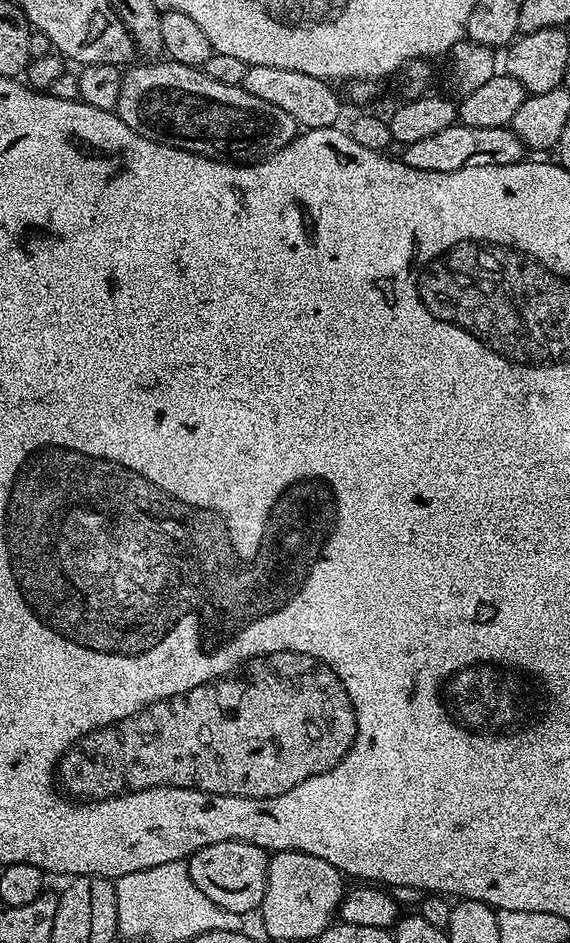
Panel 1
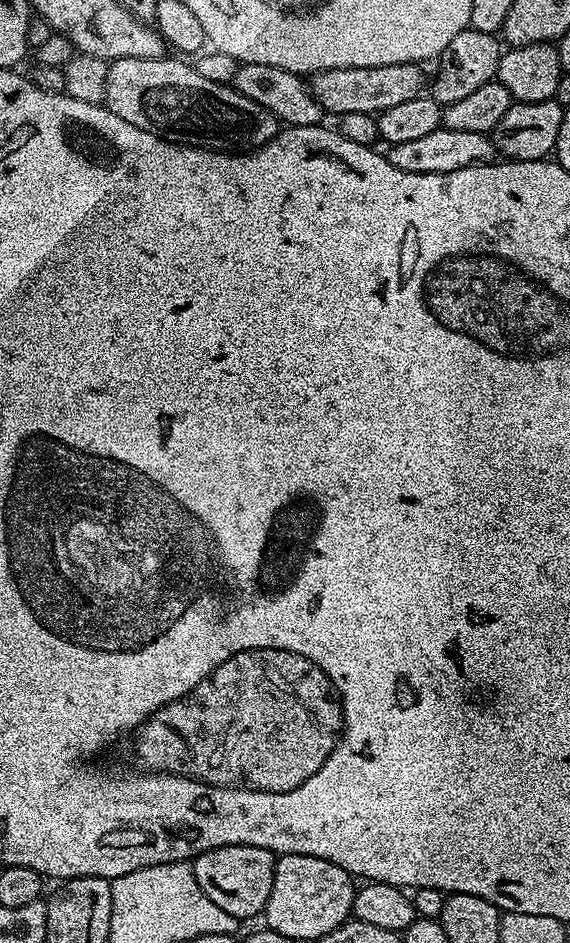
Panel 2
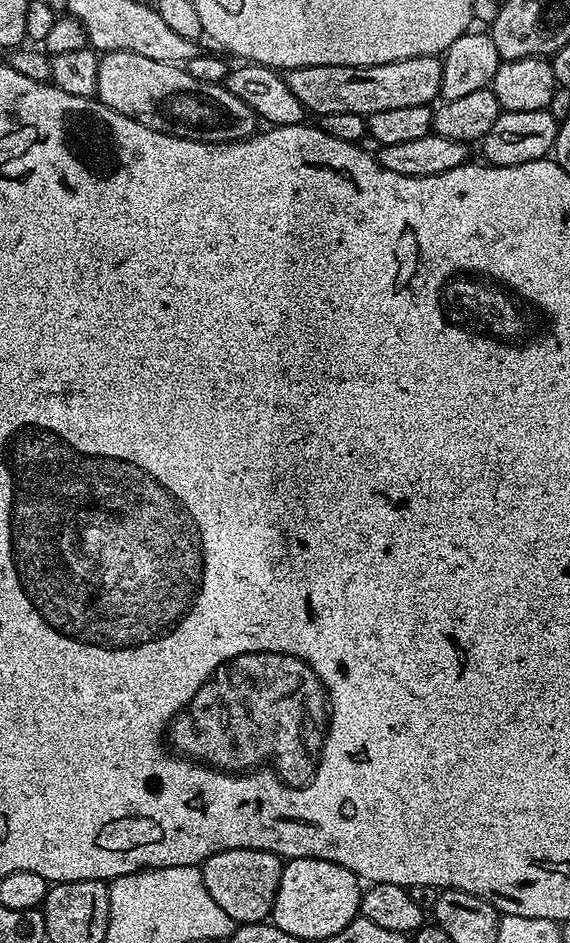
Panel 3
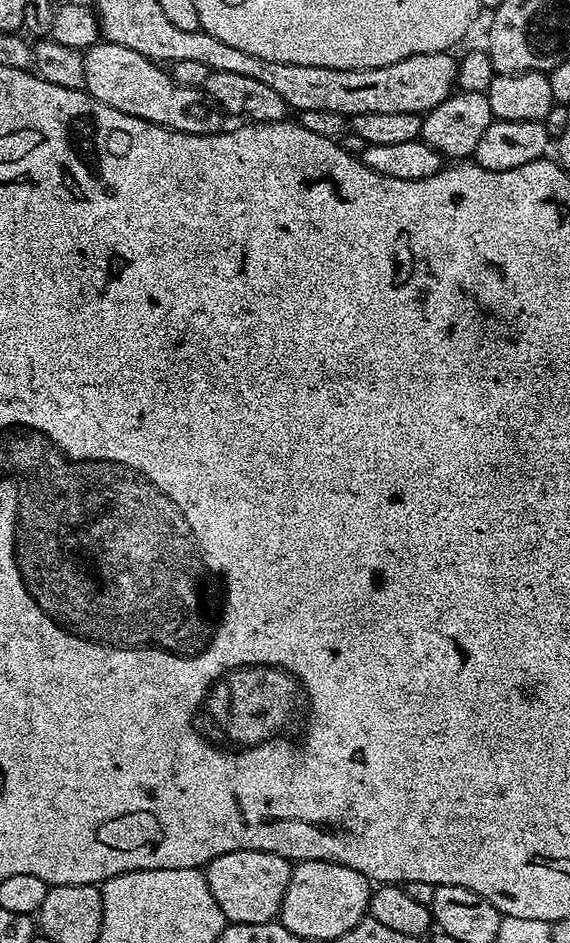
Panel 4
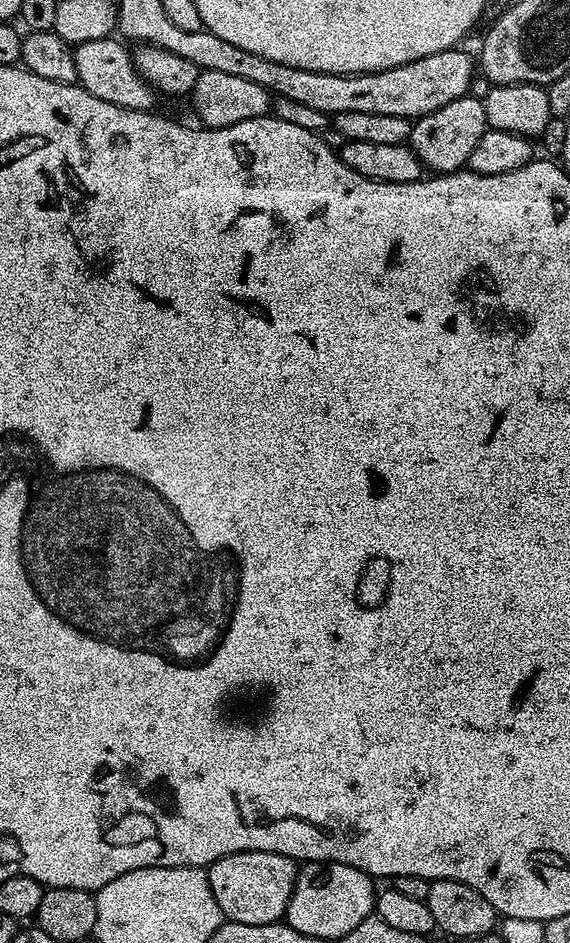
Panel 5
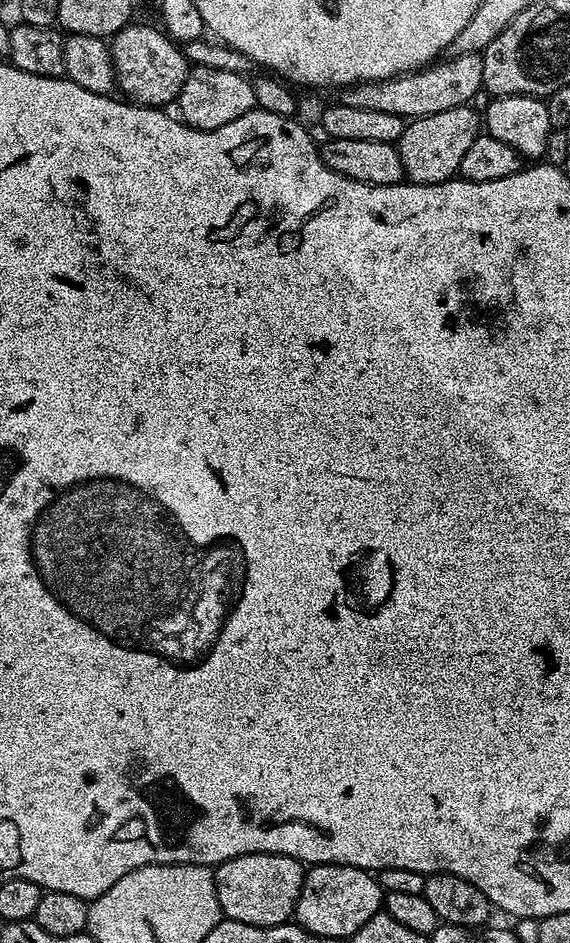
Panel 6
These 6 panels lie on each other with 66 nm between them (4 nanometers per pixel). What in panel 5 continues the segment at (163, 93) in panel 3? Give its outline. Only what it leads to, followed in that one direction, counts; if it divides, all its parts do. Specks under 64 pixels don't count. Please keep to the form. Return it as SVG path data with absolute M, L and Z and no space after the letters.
M107 36L94 38L94 42L82 42L72 49L76 83L102 102L114 102L114 106L129 108L135 112L150 112L157 106L158 93L138 74L132 52L124 49L119 39Z

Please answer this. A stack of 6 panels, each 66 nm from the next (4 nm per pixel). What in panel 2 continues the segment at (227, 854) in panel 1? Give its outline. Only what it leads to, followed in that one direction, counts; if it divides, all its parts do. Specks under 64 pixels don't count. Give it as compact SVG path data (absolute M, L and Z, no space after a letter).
M222 846L206 850L191 861L194 878L206 893L206 898L214 902L226 914L234 914L241 922L248 922L251 916L259 917L270 898L270 886L274 886L274 870L277 853L258 846Z

